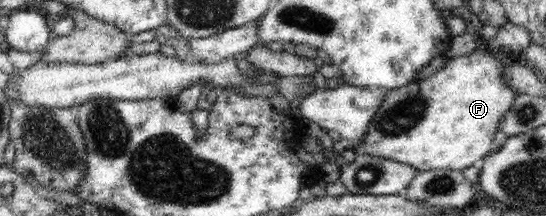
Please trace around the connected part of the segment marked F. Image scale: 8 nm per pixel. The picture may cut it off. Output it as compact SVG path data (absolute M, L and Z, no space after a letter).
M479 44L475 52L467 56L447 58L445 66L435 74L387 91L371 124L367 126L367 136L356 151L379 159L395 160L420 172L442 169L463 171L480 165L483 158L491 154L491 143L500 131L499 121L507 116L517 94L502 78L507 62L504 56L490 53L485 45Z

